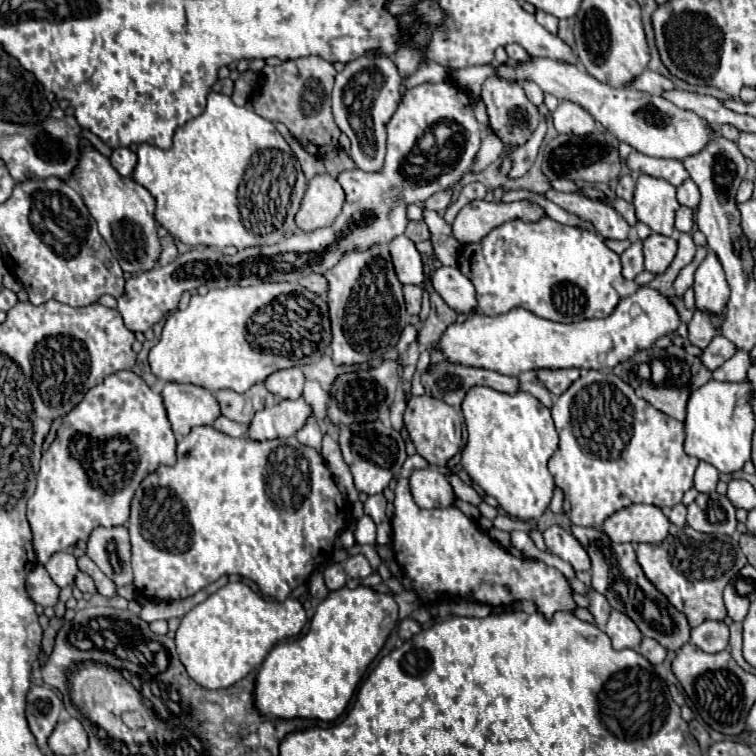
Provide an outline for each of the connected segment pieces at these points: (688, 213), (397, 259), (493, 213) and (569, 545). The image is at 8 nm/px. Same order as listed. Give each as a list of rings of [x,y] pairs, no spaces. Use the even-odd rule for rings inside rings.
[[[679,207],[675,215],[675,229],[681,233],[691,233],[693,229],[693,209],[689,207]]]
[[[399,235],[391,241],[389,253],[391,253],[391,261],[395,267],[397,279],[401,283],[421,285],[423,263],[421,263],[421,253],[415,249],[415,243],[411,239],[407,239],[405,235]]]
[[[475,199],[467,203],[459,215],[455,217],[451,229],[453,237],[463,243],[475,243],[483,239],[495,225],[503,225],[515,217],[523,221],[537,221],[543,217],[543,209],[531,201],[515,201],[515,203],[495,203],[485,199]]]
[[[553,525],[543,533],[543,539],[545,539],[547,549],[553,555],[567,561],[575,571],[589,571],[591,569],[587,551],[579,545],[579,541],[575,541],[575,537],[571,537],[571,533],[567,533],[567,529]]]

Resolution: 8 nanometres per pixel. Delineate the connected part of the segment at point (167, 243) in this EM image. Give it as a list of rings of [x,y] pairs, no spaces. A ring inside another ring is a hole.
[[[163,237],[161,239],[161,255],[159,255],[159,261],[157,261],[157,265],[167,265],[167,263],[171,263],[173,259],[177,257],[177,247],[175,247],[175,241],[173,241],[173,237]]]

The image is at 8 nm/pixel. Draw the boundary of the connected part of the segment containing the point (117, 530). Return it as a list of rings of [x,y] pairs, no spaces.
[[[125,525],[99,527],[87,541],[87,555],[119,587],[133,583],[131,543]]]

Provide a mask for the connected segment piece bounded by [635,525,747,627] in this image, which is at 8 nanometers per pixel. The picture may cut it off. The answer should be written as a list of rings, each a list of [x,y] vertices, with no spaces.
[[[685,525],[675,535],[669,535],[657,545],[639,543],[635,547],[637,563],[645,577],[663,593],[669,603],[687,617],[691,627],[701,625],[707,619],[723,621],[727,609],[723,605],[723,589],[747,563],[739,543],[729,535],[707,535]]]

